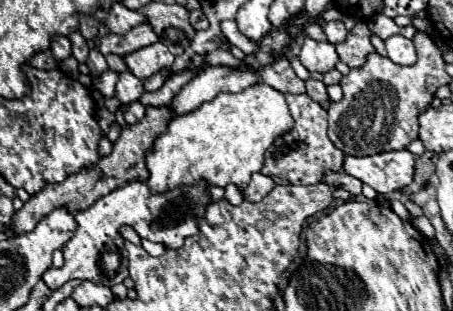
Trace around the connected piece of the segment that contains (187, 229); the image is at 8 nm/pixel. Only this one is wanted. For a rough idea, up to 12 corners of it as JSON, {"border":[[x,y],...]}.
{"border":[[131,182],[77,212],[65,264],[69,280],[115,286],[129,276],[121,224],[181,248],[205,216],[207,186],[151,196]]}

